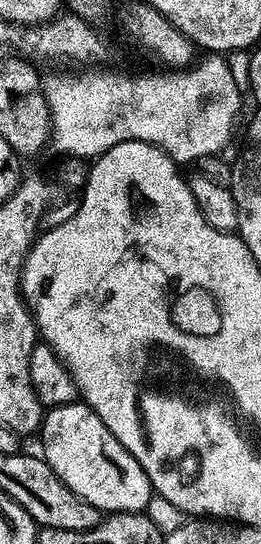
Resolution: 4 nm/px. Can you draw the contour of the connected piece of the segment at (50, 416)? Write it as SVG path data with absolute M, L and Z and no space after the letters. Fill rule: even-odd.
M77 400L51 407L43 415L38 438L44 441L42 457L48 467L83 502L89 502L101 512L147 511L154 491L142 464L102 424L91 406Z

